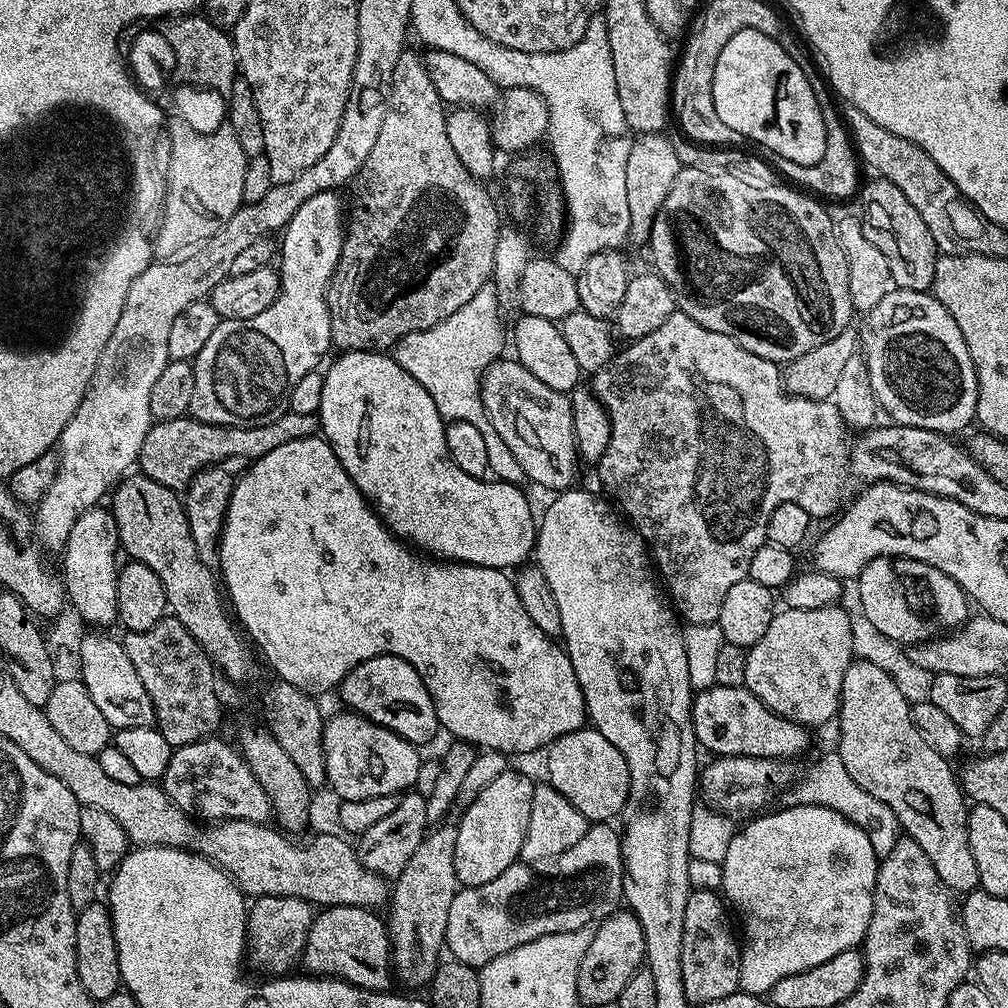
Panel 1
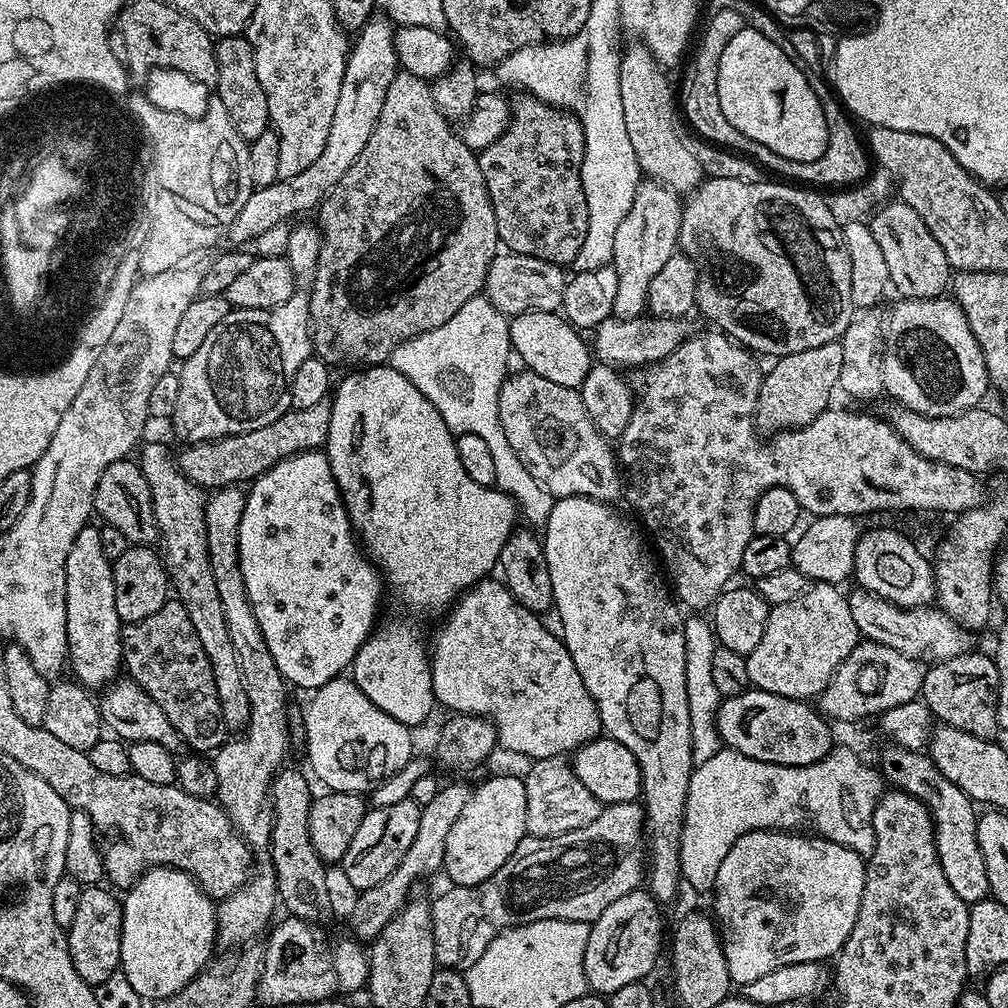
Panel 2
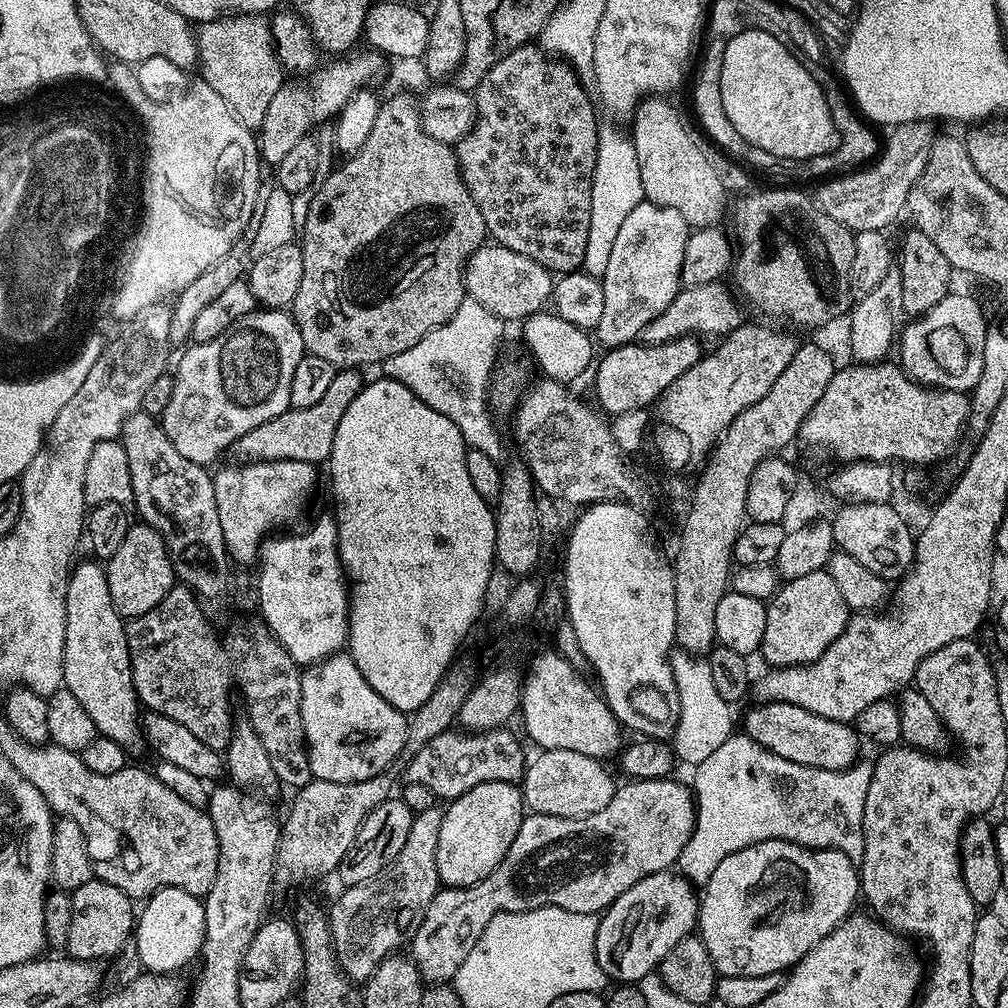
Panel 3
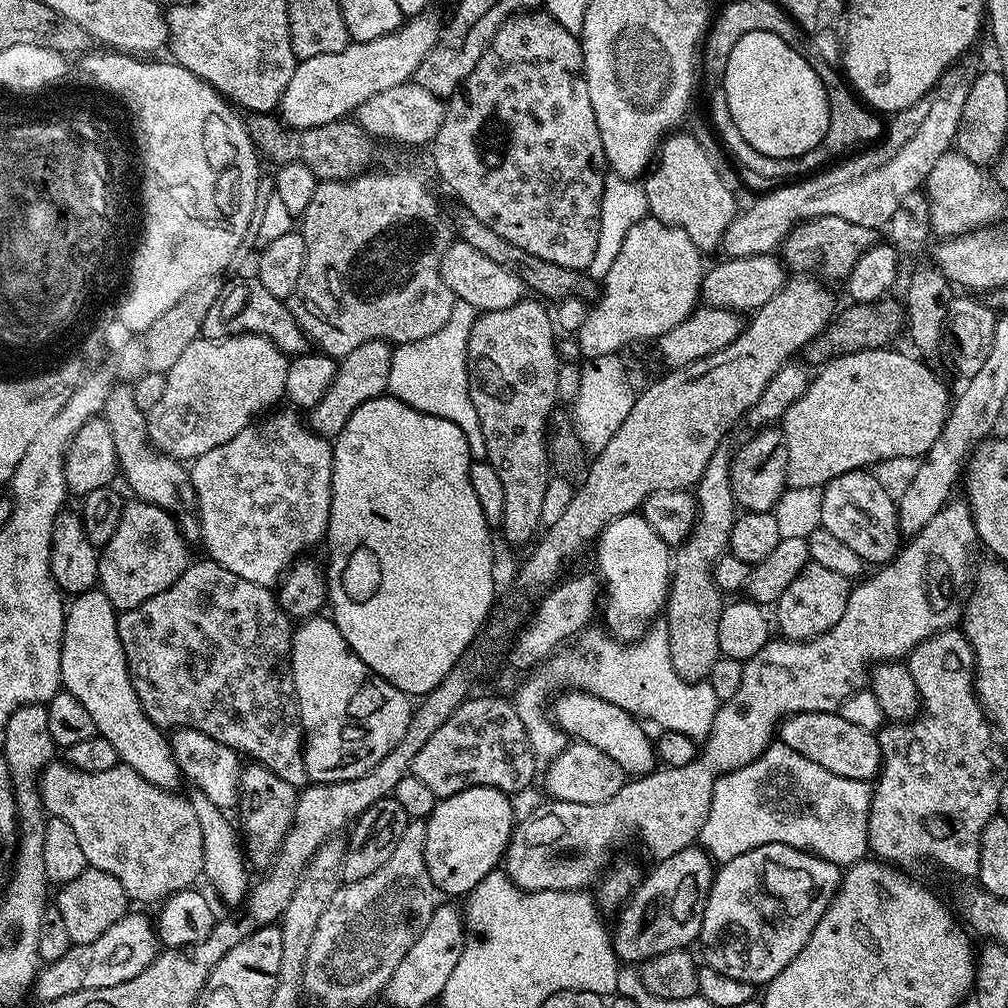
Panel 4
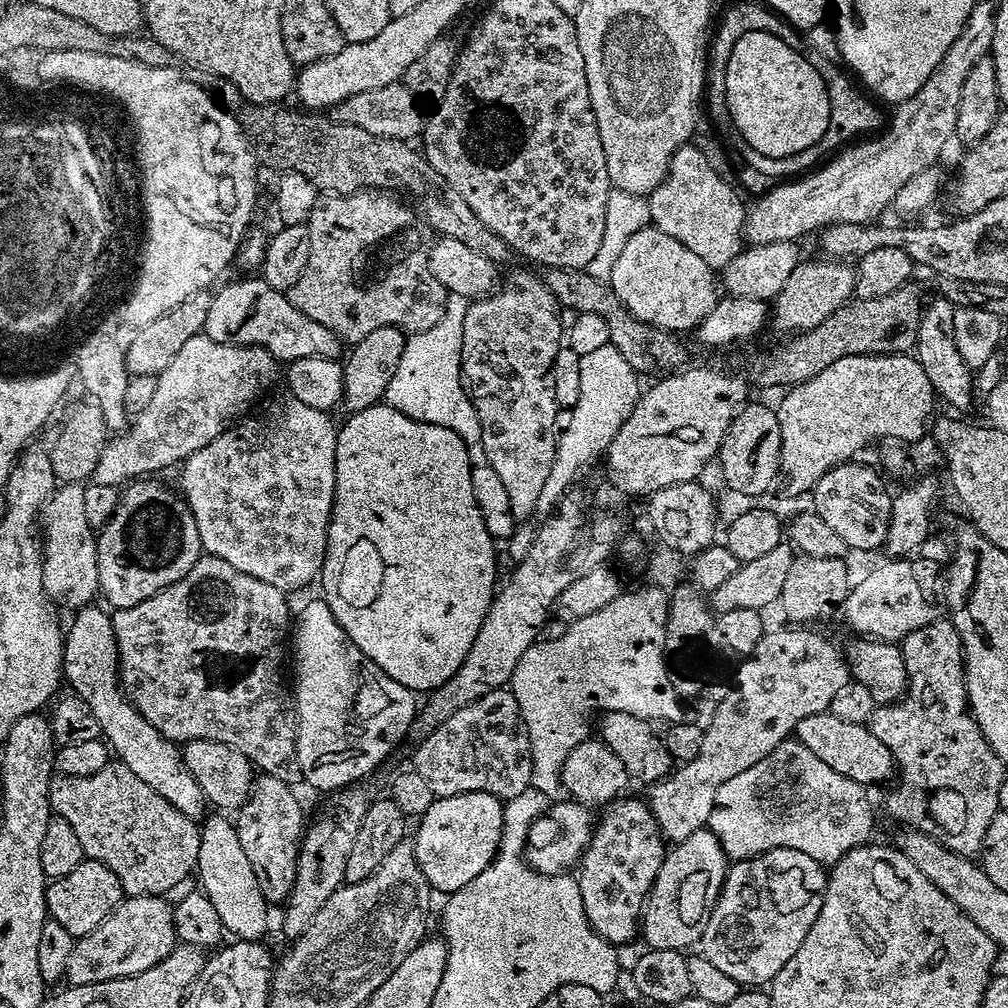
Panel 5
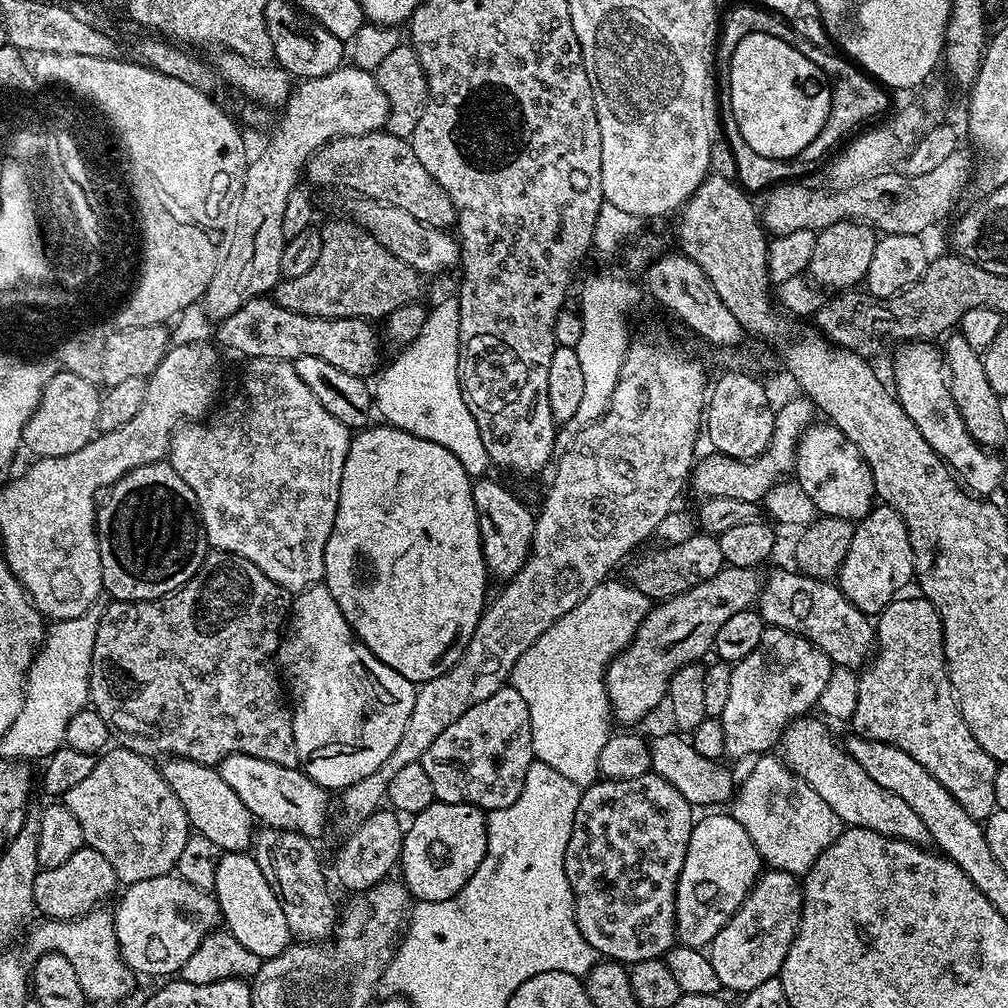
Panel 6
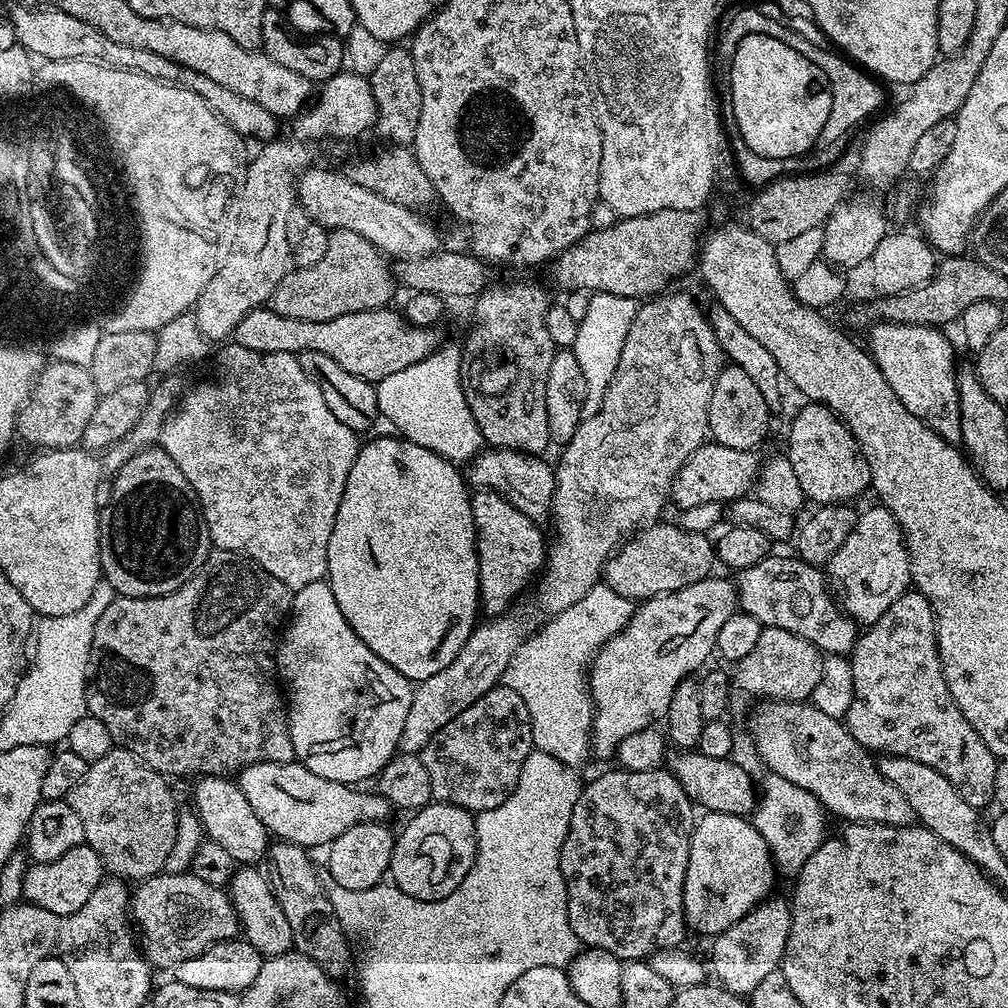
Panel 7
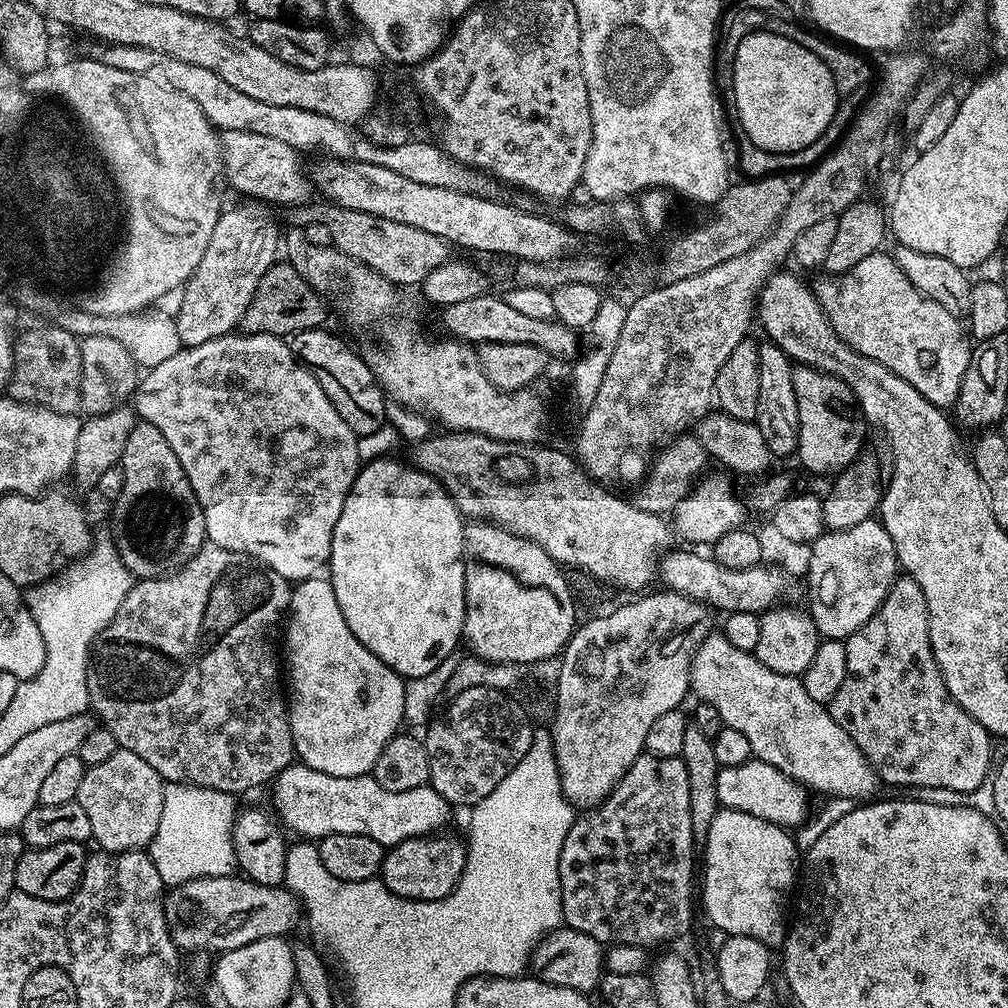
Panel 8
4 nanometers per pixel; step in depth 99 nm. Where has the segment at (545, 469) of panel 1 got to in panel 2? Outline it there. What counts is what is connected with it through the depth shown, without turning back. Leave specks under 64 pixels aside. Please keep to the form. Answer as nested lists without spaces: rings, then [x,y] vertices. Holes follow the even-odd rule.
[[[513,371],[504,381],[498,394],[498,414],[514,454],[522,458],[522,466],[534,474],[553,498],[585,496],[591,500],[616,501],[624,490],[616,454],[594,422],[590,422],[581,393],[533,372],[519,371]]]

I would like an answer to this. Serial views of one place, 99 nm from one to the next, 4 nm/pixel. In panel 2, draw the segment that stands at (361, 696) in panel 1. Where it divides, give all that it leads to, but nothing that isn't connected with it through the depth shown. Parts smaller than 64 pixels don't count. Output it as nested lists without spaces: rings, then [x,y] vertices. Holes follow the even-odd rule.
[[[388,620],[379,625],[350,665],[350,678],[390,718],[402,722],[410,730],[416,727],[437,707],[432,689],[432,661],[426,640],[408,620]]]

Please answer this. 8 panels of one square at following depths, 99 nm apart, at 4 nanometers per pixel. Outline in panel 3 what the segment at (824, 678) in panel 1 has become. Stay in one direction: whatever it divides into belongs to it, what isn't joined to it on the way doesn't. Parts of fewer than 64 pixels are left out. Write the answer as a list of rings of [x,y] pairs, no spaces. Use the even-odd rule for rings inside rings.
[[[827,570],[783,581],[766,607],[766,634],[762,634],[759,655],[772,668],[813,664],[844,633],[850,619],[850,609]]]

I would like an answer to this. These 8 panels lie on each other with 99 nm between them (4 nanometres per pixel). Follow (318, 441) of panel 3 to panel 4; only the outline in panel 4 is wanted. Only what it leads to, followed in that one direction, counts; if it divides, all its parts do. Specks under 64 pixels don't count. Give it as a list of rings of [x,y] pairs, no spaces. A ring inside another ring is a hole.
[[[383,340],[362,342],[362,346],[350,348],[343,356],[339,357],[334,374],[334,382],[330,382],[330,390],[310,410],[312,423],[310,428],[318,436],[334,438],[346,426],[350,414],[362,406],[362,402],[382,396],[388,392],[390,382],[390,362],[392,361],[392,348]]]

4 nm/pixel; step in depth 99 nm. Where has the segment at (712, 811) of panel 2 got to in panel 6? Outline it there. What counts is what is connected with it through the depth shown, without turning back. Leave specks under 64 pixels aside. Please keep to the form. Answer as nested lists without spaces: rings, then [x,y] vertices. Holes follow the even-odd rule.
[[[764,754],[755,761],[731,801],[730,815],[758,850],[761,861],[776,870],[807,873],[813,862],[840,837],[840,816],[826,803],[822,794],[797,776],[779,755]]]

